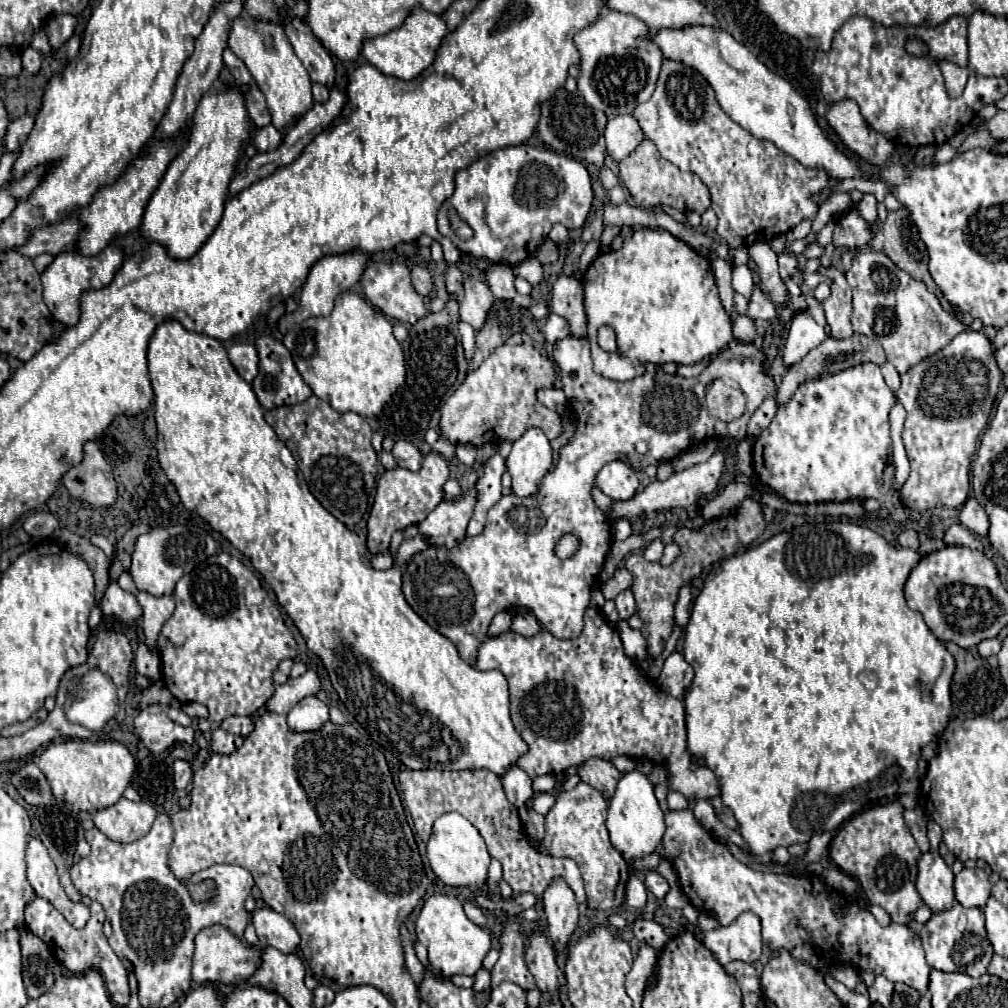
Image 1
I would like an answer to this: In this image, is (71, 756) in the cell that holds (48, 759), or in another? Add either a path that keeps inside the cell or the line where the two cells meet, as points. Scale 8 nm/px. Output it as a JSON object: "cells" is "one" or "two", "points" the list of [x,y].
{"cells":"one","points":[[59,755]]}

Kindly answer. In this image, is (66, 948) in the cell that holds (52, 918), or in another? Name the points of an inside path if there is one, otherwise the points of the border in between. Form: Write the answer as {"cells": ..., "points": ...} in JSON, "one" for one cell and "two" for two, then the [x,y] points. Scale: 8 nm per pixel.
{"cells":"one","points":[[60,933]]}

